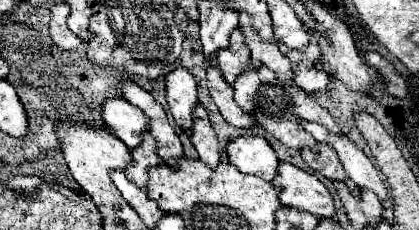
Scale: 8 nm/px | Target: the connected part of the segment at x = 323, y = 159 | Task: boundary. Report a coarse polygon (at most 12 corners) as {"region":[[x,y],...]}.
{"region":[[329,145],[301,149],[303,161],[327,179],[349,183],[357,195],[359,187],[341,167],[337,153]]}

